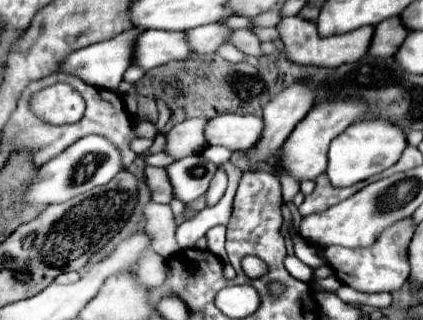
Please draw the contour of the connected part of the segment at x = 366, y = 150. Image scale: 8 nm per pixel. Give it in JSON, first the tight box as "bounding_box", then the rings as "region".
{"bounding_box":[326,119,406,187],"region":[[[380,119],[380,121],[352,123],[330,143],[326,177],[334,187],[350,187],[394,165],[404,149],[406,149],[406,135],[400,133],[400,129],[396,129],[396,125],[392,125],[390,121]]]}

